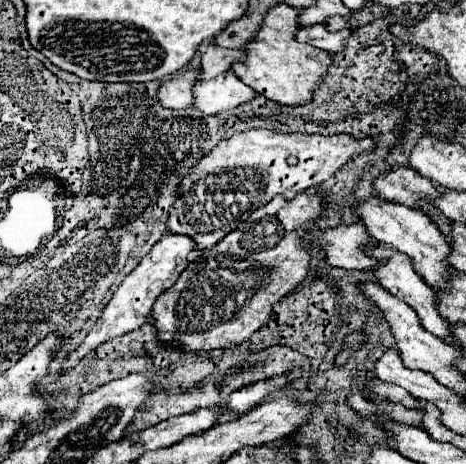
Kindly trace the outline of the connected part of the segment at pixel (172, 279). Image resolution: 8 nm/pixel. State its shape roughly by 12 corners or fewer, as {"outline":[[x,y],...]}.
{"outline":[[164,234],[124,278],[62,370],[132,332],[172,288],[196,248]]}

